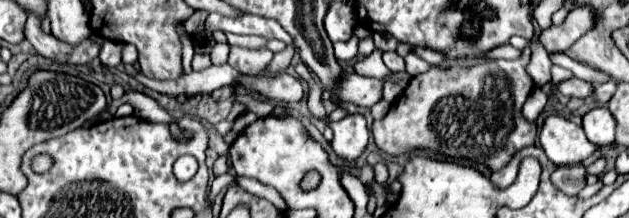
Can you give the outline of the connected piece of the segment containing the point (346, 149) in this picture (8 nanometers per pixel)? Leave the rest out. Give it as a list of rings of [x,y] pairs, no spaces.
[[[349,114],[341,122],[329,122],[333,130],[331,148],[345,162],[355,162],[367,148],[369,128],[361,114]]]

